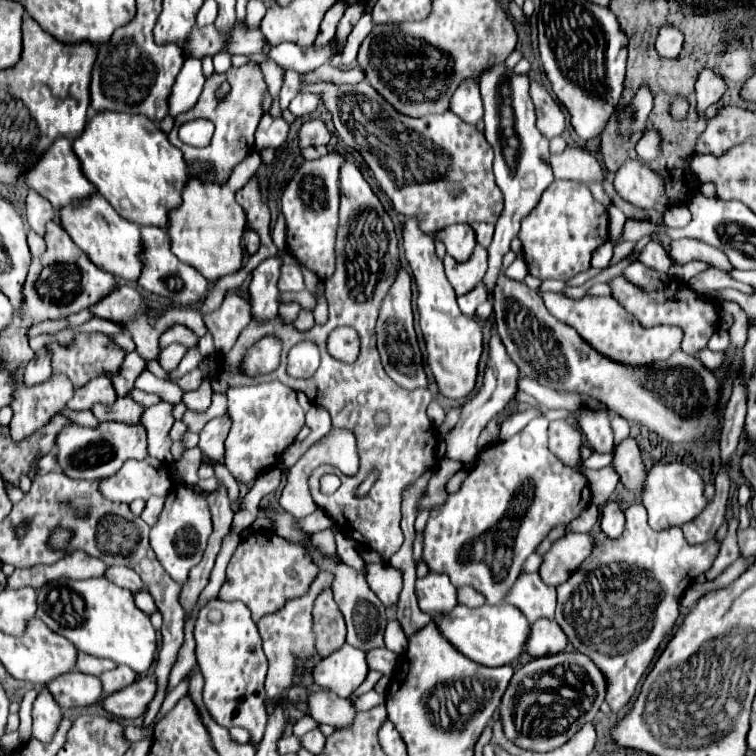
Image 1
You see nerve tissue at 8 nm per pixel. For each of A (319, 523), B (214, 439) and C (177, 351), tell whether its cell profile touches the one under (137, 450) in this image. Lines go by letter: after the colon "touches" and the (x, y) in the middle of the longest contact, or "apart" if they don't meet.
A: apart
B: apart
C: apart

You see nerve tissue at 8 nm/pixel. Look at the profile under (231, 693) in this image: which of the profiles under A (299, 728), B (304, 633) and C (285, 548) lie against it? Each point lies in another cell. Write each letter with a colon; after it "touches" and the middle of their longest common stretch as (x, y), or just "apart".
A: apart
B: touches (267, 661)
C: touches (244, 604)

